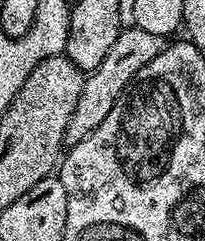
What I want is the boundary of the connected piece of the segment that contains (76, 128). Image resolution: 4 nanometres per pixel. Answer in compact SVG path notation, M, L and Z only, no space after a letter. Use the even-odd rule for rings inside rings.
M139 27L122 29L112 44L112 49L108 49L104 61L100 61L100 65L96 65L96 69L83 78L80 101L76 101L72 121L66 130L67 144L73 145L84 141L84 137L88 137L98 128L100 121L104 121L104 117L112 113L112 105L116 105L119 97L126 94L126 89L133 83L136 73L140 73L140 69L144 69L144 65L148 65L152 57L159 55L165 49L167 42L167 36L147 33L145 29Z

